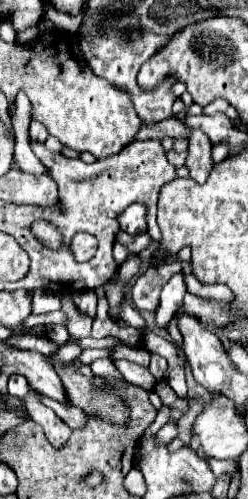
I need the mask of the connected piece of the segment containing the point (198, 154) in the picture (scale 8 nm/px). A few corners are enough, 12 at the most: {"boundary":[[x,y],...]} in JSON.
{"boundary":[[189,132],[189,178],[201,185],[213,168],[211,142]]}

